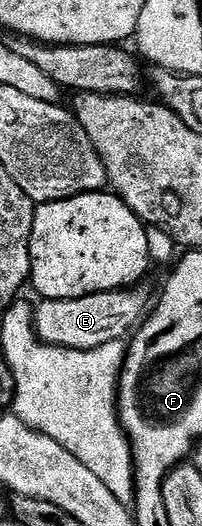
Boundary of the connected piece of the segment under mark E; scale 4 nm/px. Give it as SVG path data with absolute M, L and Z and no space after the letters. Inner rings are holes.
M141 290L96 292L70 300L41 300L33 314L33 327L37 330L37 337L44 344L75 350L91 350L107 342L125 340L142 323L147 312L145 296L137 291Z

